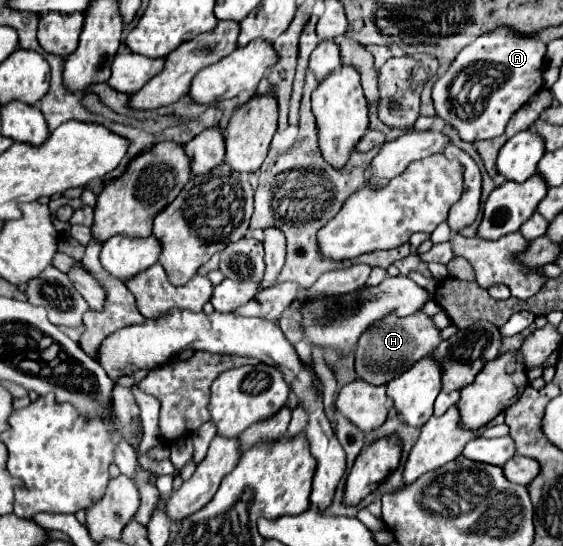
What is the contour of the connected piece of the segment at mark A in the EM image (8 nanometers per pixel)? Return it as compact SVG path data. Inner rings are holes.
M496 29L480 35L458 53L448 71L434 83L432 101L436 117L450 123L458 131L458 137L468 143L502 135L508 119L542 89L544 55L546 45L542 41L528 39L510 29ZM484 63L494 67L484 67ZM458 89L458 95L452 93Z

